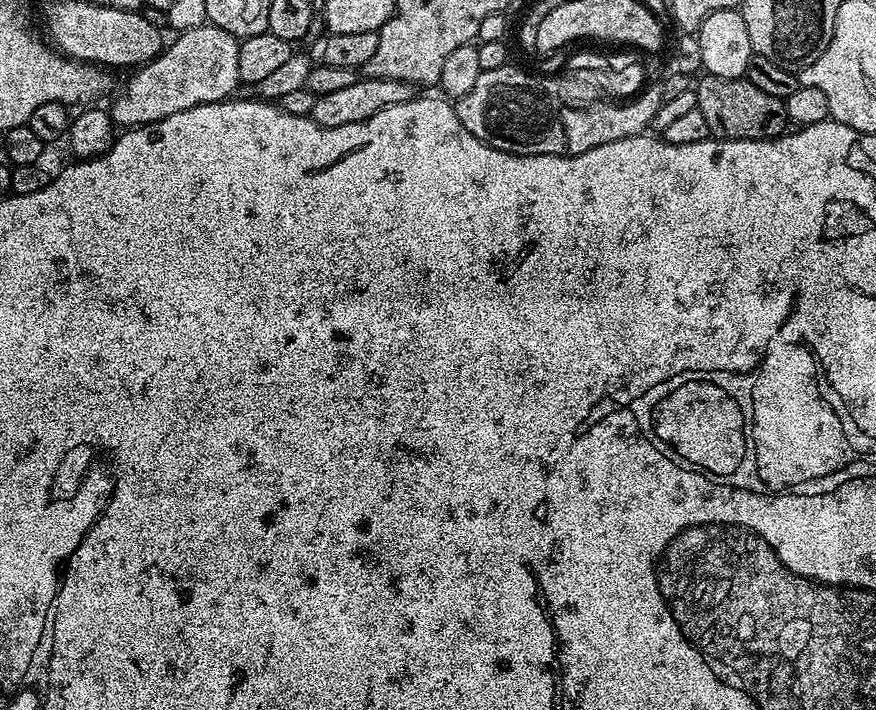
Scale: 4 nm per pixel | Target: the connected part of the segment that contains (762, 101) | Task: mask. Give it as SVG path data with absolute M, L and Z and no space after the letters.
M701 75L701 80L697 79L694 84L696 94L696 108L702 110L702 114L706 118L706 126L709 133L718 140L775 140L777 136L785 135L786 129L789 127L790 121L788 111L783 100L774 98L774 94L766 94L766 90L758 90L758 86L754 86L754 82L750 82L747 78L738 80L727 80L726 78L718 78L717 76Z

